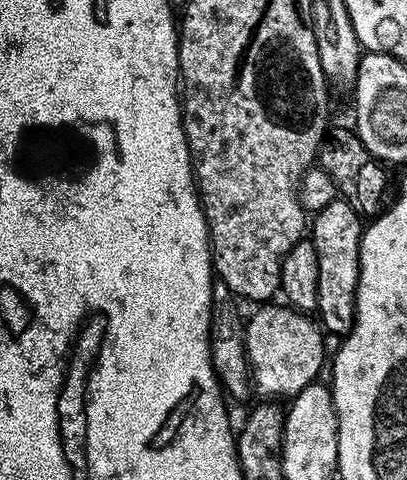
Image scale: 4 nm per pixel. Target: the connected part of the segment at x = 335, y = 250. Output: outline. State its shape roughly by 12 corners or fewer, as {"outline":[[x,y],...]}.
{"outline":[[342,198],[309,224],[317,316],[342,338],[355,323],[365,224]]}

